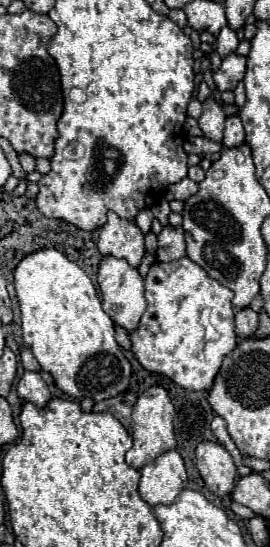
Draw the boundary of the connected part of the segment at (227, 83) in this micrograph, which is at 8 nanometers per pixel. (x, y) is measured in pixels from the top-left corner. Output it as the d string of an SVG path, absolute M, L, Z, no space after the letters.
M232 53L222 61L220 69L214 73L214 83L220 91L232 91L236 83L244 79L244 73L246 73L246 57Z

